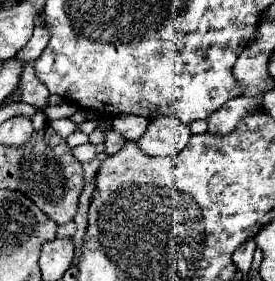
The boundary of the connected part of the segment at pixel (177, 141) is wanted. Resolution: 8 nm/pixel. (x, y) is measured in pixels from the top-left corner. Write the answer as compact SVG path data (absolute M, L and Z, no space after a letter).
M159 117L157 121L151 121L151 125L143 133L143 137L137 139L137 147L149 157L171 157L186 147L191 134L189 126L175 121L175 117Z

